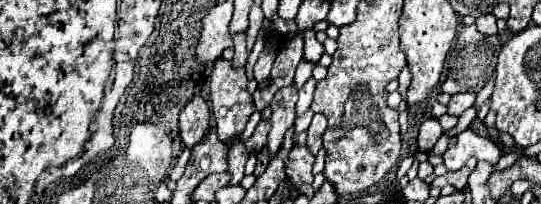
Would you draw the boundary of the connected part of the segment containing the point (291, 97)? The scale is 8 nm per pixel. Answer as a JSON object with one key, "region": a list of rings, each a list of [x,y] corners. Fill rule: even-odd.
{"region":[[[288,85],[284,89],[280,89],[270,107],[272,107],[272,129],[270,129],[270,135],[268,135],[268,153],[270,153],[270,159],[276,157],[278,149],[282,147],[282,141],[284,141],[284,133],[288,129],[292,129],[294,125],[294,119],[296,119],[296,113],[294,113],[294,105],[298,101],[298,91]]]}

